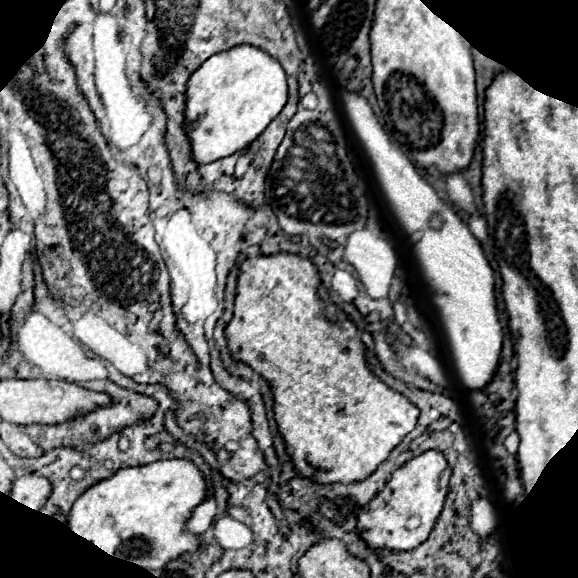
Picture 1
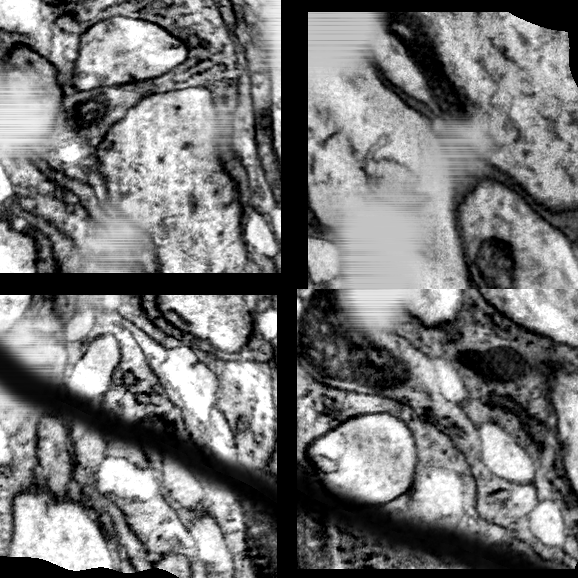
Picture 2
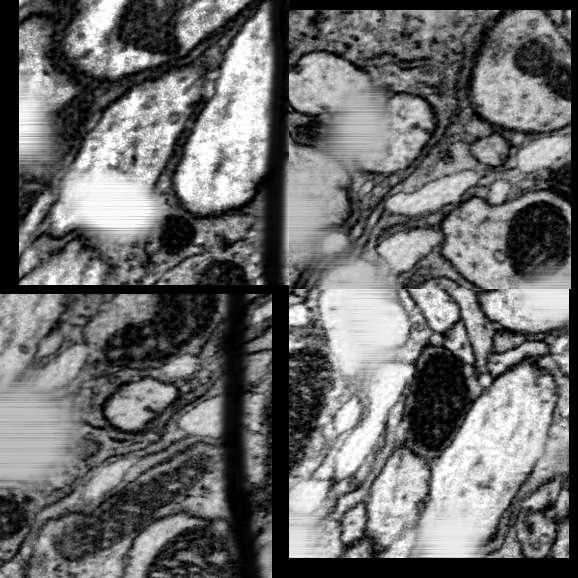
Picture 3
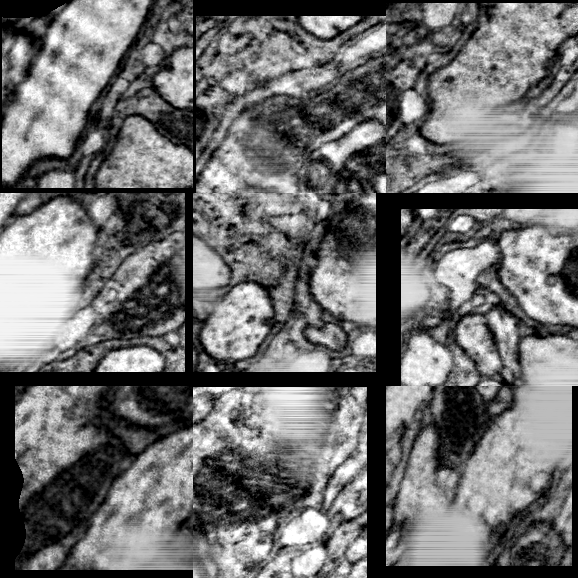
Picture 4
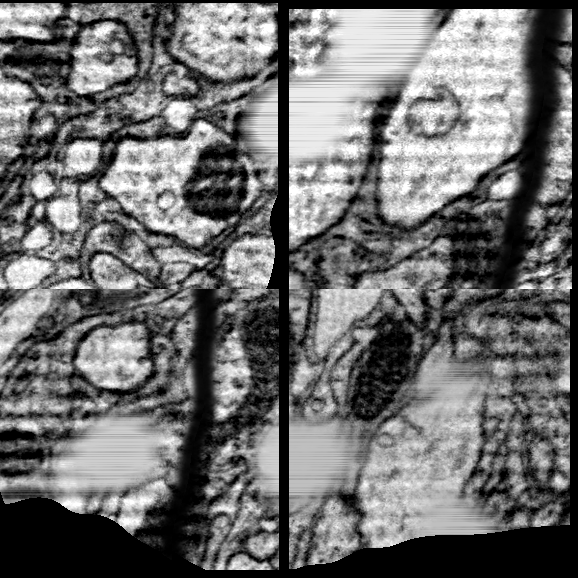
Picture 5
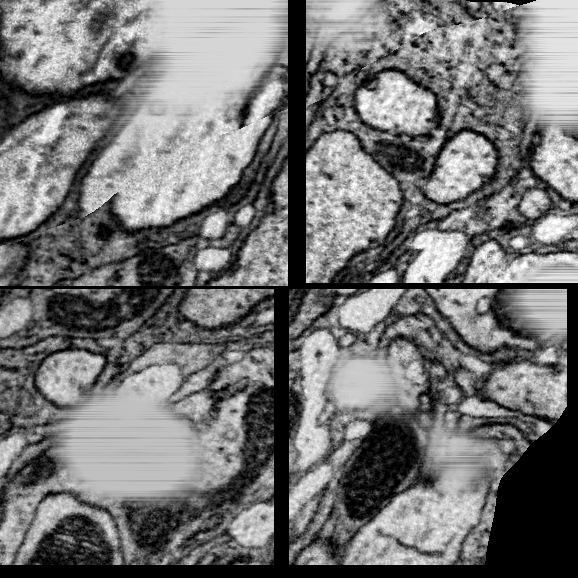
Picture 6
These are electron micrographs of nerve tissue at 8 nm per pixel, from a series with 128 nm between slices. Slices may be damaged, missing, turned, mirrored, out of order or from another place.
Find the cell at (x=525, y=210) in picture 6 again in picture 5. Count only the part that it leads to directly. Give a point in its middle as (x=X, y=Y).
(x=172, y=86)

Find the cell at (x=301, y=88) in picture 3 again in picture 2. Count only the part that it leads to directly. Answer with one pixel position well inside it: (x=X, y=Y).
(x=116, y=51)

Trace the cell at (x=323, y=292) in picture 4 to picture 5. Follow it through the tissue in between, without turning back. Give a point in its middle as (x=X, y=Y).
(x=226, y=33)

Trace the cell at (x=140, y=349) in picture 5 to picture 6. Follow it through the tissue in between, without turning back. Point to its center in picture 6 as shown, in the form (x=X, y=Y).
(x=66, y=379)

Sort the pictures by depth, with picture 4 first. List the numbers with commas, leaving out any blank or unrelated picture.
4, 3, 6, 5, 2, 1

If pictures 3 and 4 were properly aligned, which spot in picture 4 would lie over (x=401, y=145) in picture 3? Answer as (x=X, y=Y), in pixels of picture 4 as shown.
(x=256, y=336)

